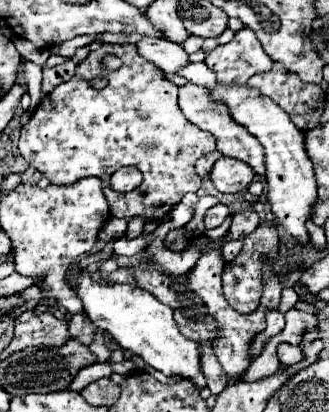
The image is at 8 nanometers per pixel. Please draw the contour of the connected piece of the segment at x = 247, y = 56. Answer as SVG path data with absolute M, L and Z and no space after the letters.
M250 28L238 30L228 44L216 46L204 62L216 72L222 86L246 84L250 76L266 72L274 64Z

